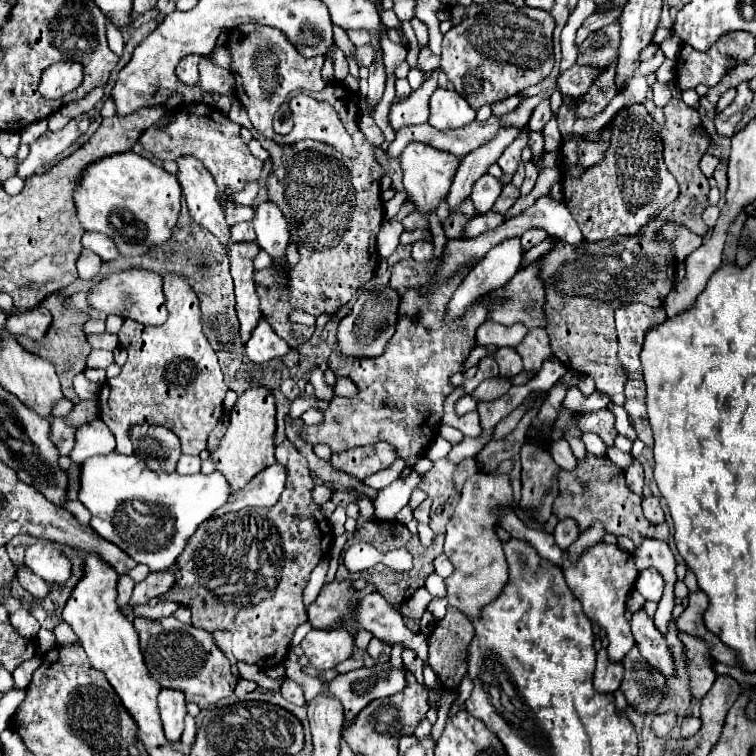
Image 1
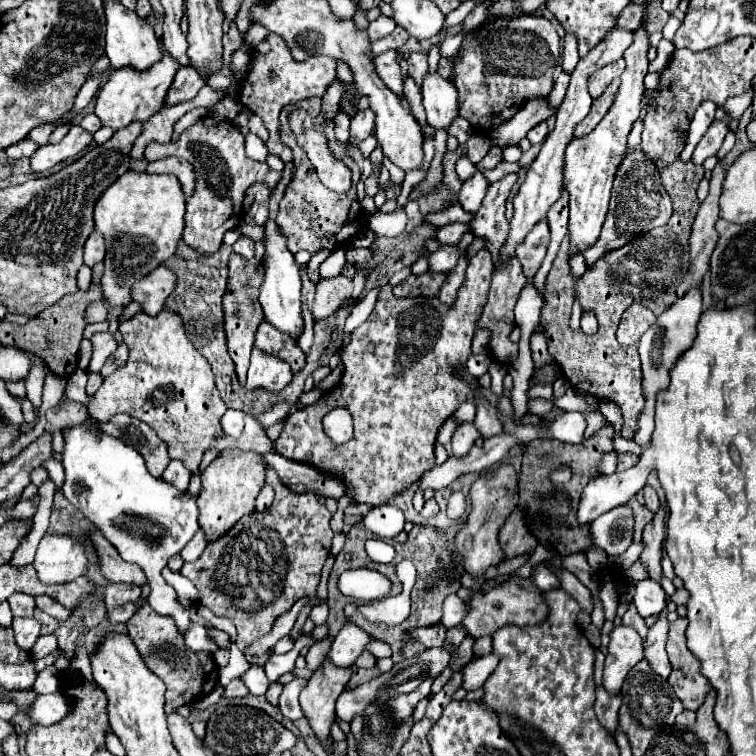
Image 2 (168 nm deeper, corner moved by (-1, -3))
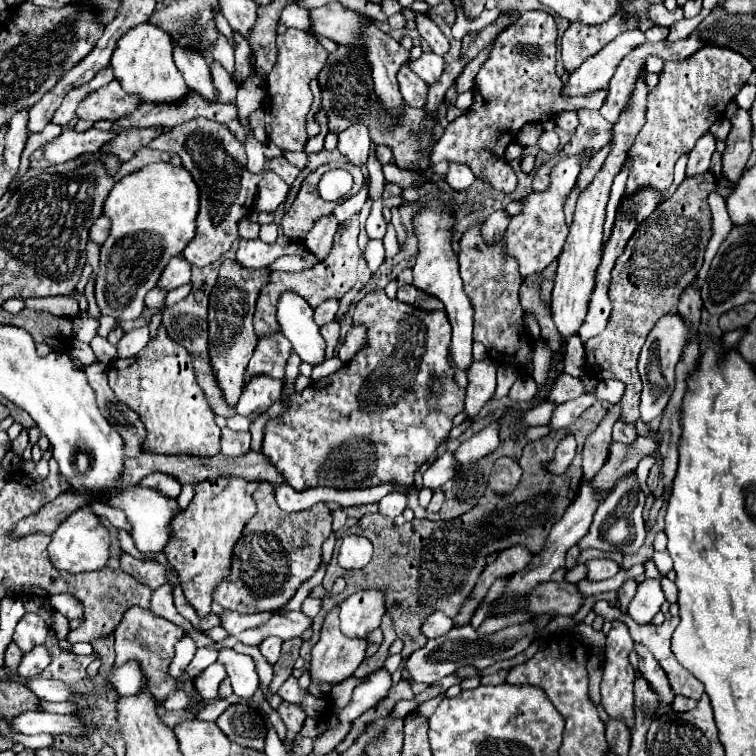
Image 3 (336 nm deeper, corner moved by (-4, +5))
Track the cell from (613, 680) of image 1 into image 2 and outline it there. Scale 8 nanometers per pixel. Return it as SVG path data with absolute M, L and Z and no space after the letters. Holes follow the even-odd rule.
M597 687L595 713L597 713L599 723L609 731L609 735L615 735L617 731L619 707L621 707L621 695L609 695L603 687Z

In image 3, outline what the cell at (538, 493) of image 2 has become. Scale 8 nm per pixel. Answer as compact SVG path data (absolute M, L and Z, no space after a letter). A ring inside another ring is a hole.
M592 405L570 429L554 431L538 441L526 443L524 453L518 461L524 475L516 491L502 497L488 489L482 495L482 499L458 519L452 519L452 521L414 519L412 523L406 523L406 521L394 523L378 513L364 515L356 525L348 529L348 533L368 537L370 543L374 545L374 557L362 569L342 571L342 567L338 567L338 561L336 561L338 549L334 549L334 557L328 563L328 571L322 585L330 591L338 575L342 575L348 585L344 593L334 595L330 599L322 599L322 611L314 617L314 625L312 625L314 635L309 640L310 647L318 643L324 617L330 613L330 609L338 607L348 595L356 591L366 591L366 589L378 589L384 593L386 615L392 619L398 639L404 641L404 649L400 655L406 659L408 655L412 655L412 651L424 647L424 643L428 641L426 635L422 633L424 619L434 611L442 611L450 619L454 619L460 613L460 607L470 599L472 589L486 565L488 555L514 545L524 545L534 555L538 555L546 547L546 539L552 525L562 519L564 511L568 509L568 505L576 497L576 491L582 485L584 439L592 431L596 431L596 427L606 417L606 413L608 411L602 405ZM568 433L576 437L578 453L564 475L550 475L546 473L544 465L552 459L552 453L554 453L552 445L556 445L556 441L560 441Z

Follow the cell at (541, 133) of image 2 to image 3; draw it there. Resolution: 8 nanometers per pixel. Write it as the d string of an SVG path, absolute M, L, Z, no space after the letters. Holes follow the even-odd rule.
M544 131L542 135L540 135L540 139L538 139L538 147L542 149L542 151L546 151L546 153L556 153L558 151L558 135L556 135L556 131Z

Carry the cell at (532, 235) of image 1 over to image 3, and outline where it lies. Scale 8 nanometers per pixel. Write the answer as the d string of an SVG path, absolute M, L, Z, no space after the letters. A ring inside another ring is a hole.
M564 159L552 169L552 185L546 193L530 193L524 199L524 211L514 215L508 229L506 229L506 251L518 259L520 273L532 275L548 267L562 251L564 239L568 235L568 227L564 223L564 195L572 191L576 177L580 173L580 163L576 159Z

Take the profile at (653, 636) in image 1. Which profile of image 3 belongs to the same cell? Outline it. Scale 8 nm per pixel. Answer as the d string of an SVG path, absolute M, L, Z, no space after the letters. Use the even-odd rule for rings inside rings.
M634 579L626 581L626 583L618 589L618 603L620 603L620 611L622 611L622 613L628 613L628 605L630 605L630 601L634 599L634 595L636 595L636 581L634 581Z

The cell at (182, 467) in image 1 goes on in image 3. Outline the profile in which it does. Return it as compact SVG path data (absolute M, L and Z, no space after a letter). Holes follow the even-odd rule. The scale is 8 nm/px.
M152 473L152 475L144 477L140 483L144 483L144 487L160 487L160 491L164 491L164 495L172 495L172 497L178 497L180 487L182 487L174 475L166 475L166 473Z

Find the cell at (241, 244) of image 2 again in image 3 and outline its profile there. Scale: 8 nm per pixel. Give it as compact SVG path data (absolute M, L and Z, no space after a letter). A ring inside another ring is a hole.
M242 239L240 241L240 247L238 247L238 253L236 253L236 259L240 265L244 267L250 267L250 269L262 269L270 263L274 263L278 257L284 255L307 255L312 254L309 249L303 243L292 242L285 247L280 247L276 243L268 245L260 239Z

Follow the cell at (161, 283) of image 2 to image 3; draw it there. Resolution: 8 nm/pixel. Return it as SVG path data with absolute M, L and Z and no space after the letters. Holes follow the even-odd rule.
M176 255L166 265L156 287L170 291L170 289L176 289L176 287L186 285L186 283L190 283L190 263L182 255Z

